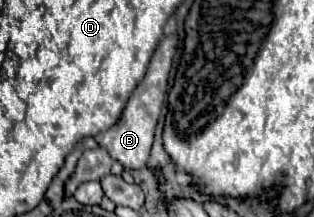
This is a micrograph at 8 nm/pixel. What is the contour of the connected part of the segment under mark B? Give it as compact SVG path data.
M177 35L165 37L161 41L161 45L157 47L157 51L153 53L147 73L141 79L141 83L137 85L137 89L131 93L119 121L109 127L103 133L97 133L93 139L99 143L99 147L107 149L107 153L119 161L125 169L143 169L151 151L151 143L153 143L153 135L155 135L155 125L159 121L161 115L161 105L167 93L167 81L169 81L169 69L171 69L171 61L175 55L175 45L177 45Z

